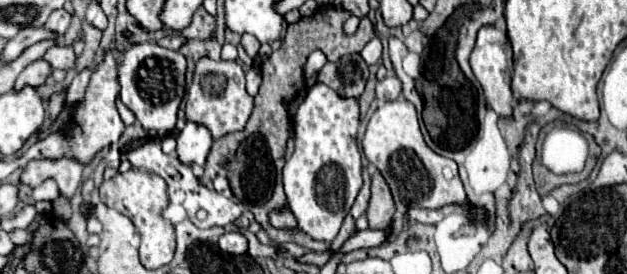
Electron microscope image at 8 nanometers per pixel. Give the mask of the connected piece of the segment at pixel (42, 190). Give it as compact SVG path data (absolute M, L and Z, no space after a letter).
M47 179L33 189L35 201L43 201L43 199L53 201L53 199L57 199L57 195L59 195L59 189L57 189L57 183L53 179Z

